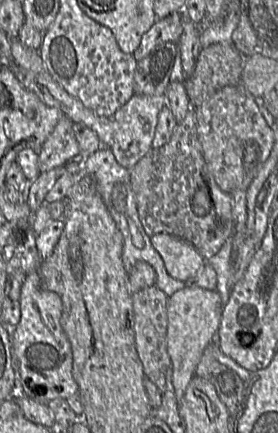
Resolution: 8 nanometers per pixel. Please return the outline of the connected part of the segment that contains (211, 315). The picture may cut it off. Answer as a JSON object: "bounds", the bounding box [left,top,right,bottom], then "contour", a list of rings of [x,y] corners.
{"bounds":[167,287,222,402],"contour":[[[198,287],[179,290],[167,302],[167,352],[171,359],[172,384],[177,402],[184,396],[206,347],[217,339],[222,305],[216,290]]]}

